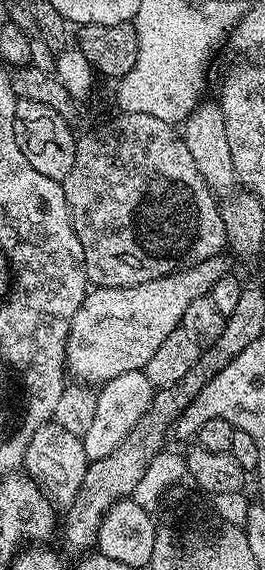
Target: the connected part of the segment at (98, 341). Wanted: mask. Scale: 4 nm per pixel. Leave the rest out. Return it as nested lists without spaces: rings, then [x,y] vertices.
[[[208,257],[188,269],[178,269],[161,279],[149,279],[149,283],[133,287],[92,288],[69,327],[66,372],[84,386],[99,387],[117,375],[125,375],[125,371],[146,370],[164,339],[182,326],[189,303],[208,296],[213,283],[228,276],[225,258]]]

